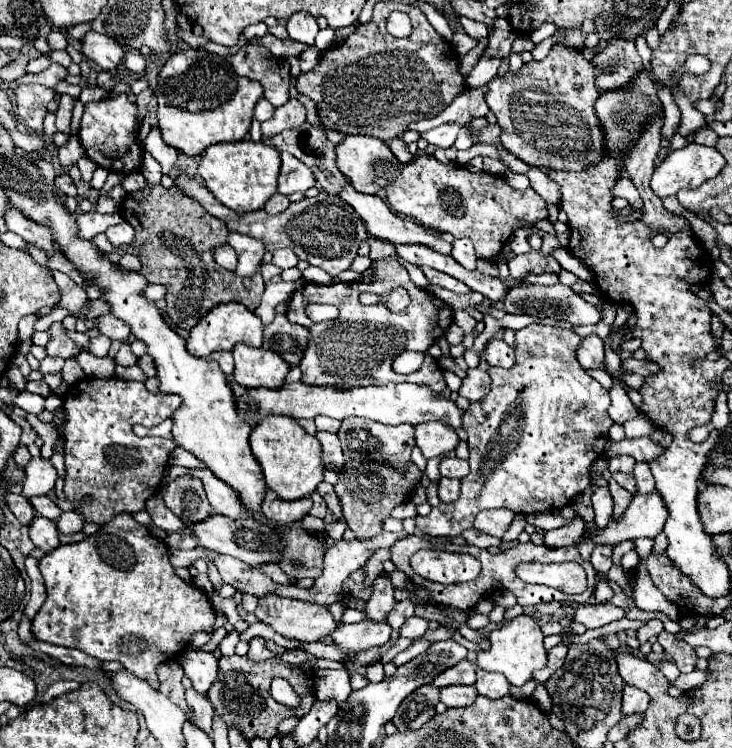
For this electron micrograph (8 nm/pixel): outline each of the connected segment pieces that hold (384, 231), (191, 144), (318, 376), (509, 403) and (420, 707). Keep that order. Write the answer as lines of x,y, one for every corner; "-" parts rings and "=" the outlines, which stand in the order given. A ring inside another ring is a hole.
346,183
344,189
340,191
340,199
354,207
354,211
356,211
356,213
362,217
362,221
366,223
368,233
374,235
374,237
378,237
378,239
386,239
386,241
390,241
390,243
394,243
394,245
398,245
398,243
424,243
424,245
430,245
432,249
438,249
442,255
450,255
450,251
452,251
452,245
446,243
446,241
442,241
436,233
430,233
428,229
424,229
424,227
418,225
416,221
410,221
408,217
400,217
400,215
392,213
392,211
388,209
388,205
384,203
384,199
378,197
378,195
358,193
358,191
352,187
352,183
=
204,49
172,53
158,73
158,127
166,145
194,157
206,147
222,141
242,141
252,123
254,107
264,95
264,87
248,77
240,77
232,65
=
384,257
372,261
372,283
332,283
332,285
318,285
312,281
300,279
296,291
290,297
286,317
292,323
300,323
310,329
310,333
316,337
316,365
300,365
302,369
302,383
306,385
338,385
342,389
348,387
362,387
362,385
386,385
386,383
418,383
418,385
430,385
432,389
444,391
446,383
442,379
442,367
436,359
432,359
426,351
432,343
436,343
448,327
452,325
452,307
432,295
426,289
420,289
412,283
406,267
396,259
396,257
-
394,287
406,287
410,293
410,305
394,313
386,305
376,303
376,305
362,305
358,301
358,295
364,291
382,295
390,293
-
312,303
330,303
340,309
338,317
334,321
324,321
324,323
312,323
310,317
306,315
306,307
-
402,351
420,351
424,353
424,363
418,371
410,375
396,375
390,369
390,363
382,363
384,359
394,359
=
528,325
516,331
516,363
512,369
488,369
492,377
490,393
470,403
464,413
464,429
470,447
470,475
462,479
460,499
456,503
440,503
428,517
416,517
416,527
426,535
460,537
474,527
474,517
484,509
506,507
520,515
548,513
566,507
578,493
590,485
590,465
604,453
612,419
606,409
610,395
594,381
576,359
582,337
572,329
550,325
=
432,683
422,685
402,701
392,723
398,727
398,731
420,729
436,715
434,707
438,701
440,701
440,689

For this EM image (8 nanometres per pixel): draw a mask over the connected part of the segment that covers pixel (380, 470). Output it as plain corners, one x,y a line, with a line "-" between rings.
354,459
348,461
340,469
340,479
334,485
334,489
336,489
336,495
340,497
346,525
356,533
356,539
364,541
382,533
384,531
382,521
390,517
390,511
396,505
402,505
404,501
408,501
410,489
414,489
414,485
418,485
420,479
422,479
422,471
412,461
404,463
404,471
396,467
388,467
386,463
372,465
372,463
362,463

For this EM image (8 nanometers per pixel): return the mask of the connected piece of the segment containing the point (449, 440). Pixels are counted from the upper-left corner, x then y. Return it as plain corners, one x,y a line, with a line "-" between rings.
438,421
422,423
422,425
416,425
414,429
416,429
416,445
420,447
426,459
442,457
454,451
456,445
460,443
456,431
450,429
450,425
442,425

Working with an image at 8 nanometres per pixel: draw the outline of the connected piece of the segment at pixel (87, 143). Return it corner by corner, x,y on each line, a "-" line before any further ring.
126,93
122,95
108,95
106,99
94,101
94,103
86,103
84,105
84,115
80,121
80,143
86,151
86,155
90,157
90,161
94,161
96,165
104,167
106,171
118,173
118,175
130,175
130,173
138,173
142,169
142,147
140,147
140,125
142,119
138,117
138,105
130,103

